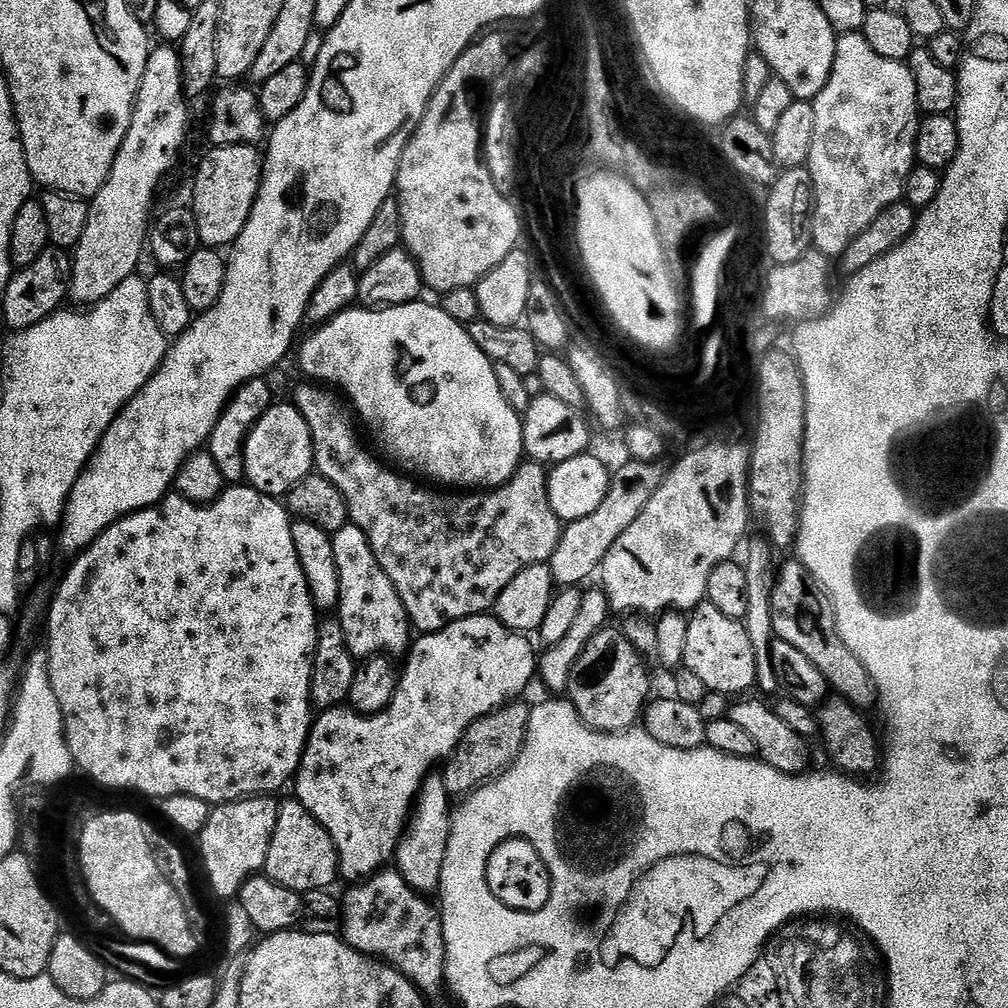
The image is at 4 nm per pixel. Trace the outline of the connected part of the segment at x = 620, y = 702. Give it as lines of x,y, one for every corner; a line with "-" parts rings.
606,626
582,650
566,693
581,720
593,732
622,732
633,727
641,719
649,703
648,672
644,669
645,659
640,652
624,637
619,627

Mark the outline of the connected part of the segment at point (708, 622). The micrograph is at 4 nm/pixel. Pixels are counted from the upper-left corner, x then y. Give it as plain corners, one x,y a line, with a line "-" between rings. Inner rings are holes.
707,602
691,609
688,616
683,667
698,674
698,678
706,682
708,691
720,692
729,698
739,697
747,693
744,692
747,688
752,690
757,687
754,648
743,623
734,618
726,618
718,606

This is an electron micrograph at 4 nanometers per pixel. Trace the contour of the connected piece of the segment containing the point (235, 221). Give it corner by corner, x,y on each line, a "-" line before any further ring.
222,144
213,149
196,168
190,209
197,220
201,245
224,250
242,234
250,210
254,210
260,183
264,181
264,158
261,149
250,144

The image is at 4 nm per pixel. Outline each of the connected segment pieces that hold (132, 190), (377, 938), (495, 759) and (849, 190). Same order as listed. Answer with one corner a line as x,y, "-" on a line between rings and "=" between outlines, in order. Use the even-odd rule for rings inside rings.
153,47
148,53
146,70
142,74
140,89
136,95
136,109
130,122
130,130
116,155
114,166
96,196
91,197
86,218
86,230
76,243
72,261
72,277
68,287
68,300
76,306
91,306
102,302
115,288
122,286
126,278
137,271
140,259
146,256
146,241
149,239
150,221
153,219
152,203
164,184
164,179
180,164
184,143
188,140
188,107
190,101
184,95
184,79
180,54
175,47
=
381,870
369,876
367,880
353,883
349,888
352,889
348,893
343,893
338,917
344,943
364,956
373,957
398,969
425,997
431,998
439,988
443,989
445,987
444,931
440,925
437,909
433,905
431,908
424,901
427,899
421,893
414,891
402,878
402,874
395,870
=
513,702
482,717
474,722
464,731
464,737
458,742
458,746
452,751
442,768
444,785
449,797
467,798
481,788
483,784
496,779
504,769
519,756
524,748
524,739
528,733
528,723
532,708
529,705
520,704
524,702
=
846,32
837,39
834,66
826,86
811,101
814,110
814,142
806,165
812,176
812,226
810,240
815,251
829,258
839,258
844,251
890,206
904,199
904,187
916,167
916,139
922,113
914,74
903,60
882,58
874,54
870,42
860,32

